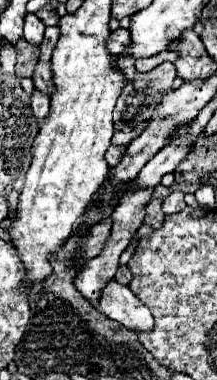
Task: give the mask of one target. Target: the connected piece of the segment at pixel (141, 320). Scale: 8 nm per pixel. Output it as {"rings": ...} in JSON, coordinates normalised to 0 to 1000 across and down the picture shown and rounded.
{"rings":[[[535,737],[479,753],[461,779],[461,816],[599,868],[691,868],[710,858],[691,816],[608,774],[590,753],[562,753]]]}

